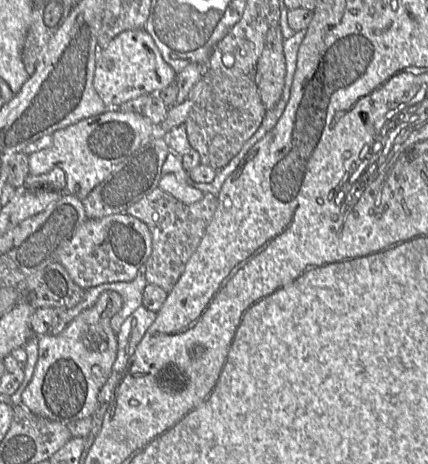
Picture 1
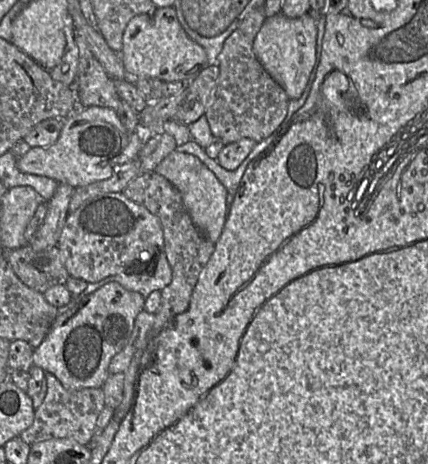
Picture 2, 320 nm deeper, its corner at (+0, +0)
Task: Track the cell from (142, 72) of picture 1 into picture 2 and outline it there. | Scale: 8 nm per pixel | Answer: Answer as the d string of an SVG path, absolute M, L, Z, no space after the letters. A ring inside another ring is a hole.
M173 6L133 17L127 24L119 53L130 78L149 77L162 82L190 82L207 63L205 49L192 40L178 21Z

